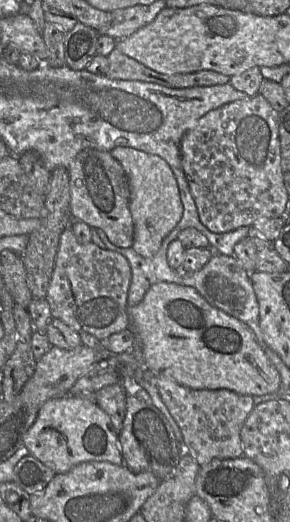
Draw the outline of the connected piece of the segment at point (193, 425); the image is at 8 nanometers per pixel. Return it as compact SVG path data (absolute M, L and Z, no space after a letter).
M141 366L144 380L154 385L168 411L178 425L185 443L185 453L199 466L214 458L233 459L243 456L240 430L255 406L253 397L227 389L193 390L168 377Z

